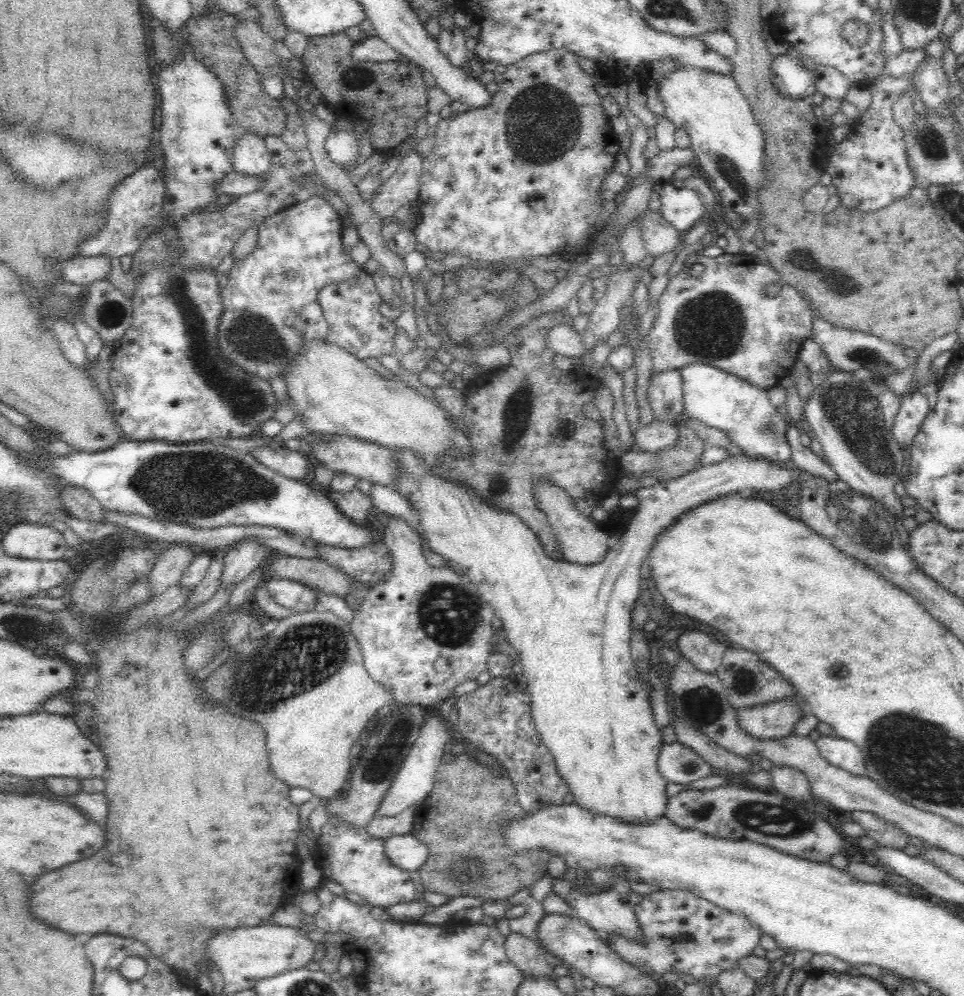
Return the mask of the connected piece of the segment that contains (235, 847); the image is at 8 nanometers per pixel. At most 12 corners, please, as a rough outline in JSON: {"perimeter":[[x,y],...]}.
{"perimeter":[[270,626],[102,631],[104,847],[34,880],[38,920],[135,938],[193,979],[208,934],[300,890],[264,730],[182,650]]}

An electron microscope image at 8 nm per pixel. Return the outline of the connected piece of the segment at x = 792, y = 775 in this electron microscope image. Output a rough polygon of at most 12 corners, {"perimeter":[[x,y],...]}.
{"perimeter":[[788,766],[769,774],[774,792],[804,805],[815,799],[809,780]]}

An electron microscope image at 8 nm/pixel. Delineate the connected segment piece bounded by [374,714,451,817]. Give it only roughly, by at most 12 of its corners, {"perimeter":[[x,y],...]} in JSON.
{"perimeter":[[430,714],[384,794],[378,817],[420,806],[432,792],[450,728]]}

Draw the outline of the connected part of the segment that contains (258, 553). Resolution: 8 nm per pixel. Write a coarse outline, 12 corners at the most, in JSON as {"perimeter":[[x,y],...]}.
{"perimeter":[[238,541],[222,553],[219,588],[231,590],[268,559],[269,547]]}

